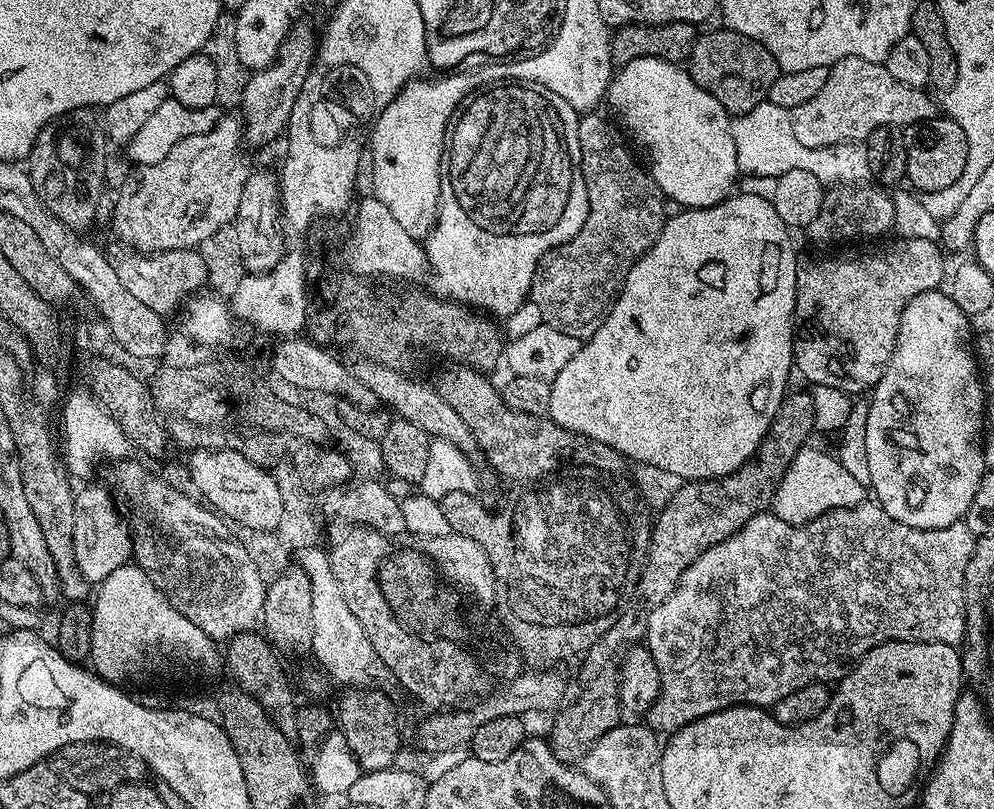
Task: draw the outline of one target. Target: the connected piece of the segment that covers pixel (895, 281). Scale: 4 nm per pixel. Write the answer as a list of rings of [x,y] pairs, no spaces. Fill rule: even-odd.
[[[888,238],[883,242],[876,242],[873,248],[864,248],[861,252],[840,252],[837,256],[828,256],[825,260],[816,260],[813,264],[804,264],[801,263],[796,270],[796,315],[794,317],[794,335],[792,338],[792,359],[794,361],[794,368],[797,373],[801,372],[802,375],[805,376],[806,379],[809,380],[809,385],[818,386],[818,387],[833,387],[834,390],[842,391],[847,394],[864,394],[869,390],[876,387],[878,381],[882,378],[882,374],[888,368],[888,363],[890,362],[890,358],[894,354],[894,350],[896,349],[896,339],[898,338],[898,326],[902,322],[902,310],[906,310],[906,306],[910,306],[910,302],[914,297],[918,294],[922,294],[923,292],[935,292],[937,289],[941,287],[940,284],[945,283],[946,280],[946,268],[944,272],[944,259],[946,259],[945,253],[942,251],[941,245],[934,240],[923,240],[922,238]]]

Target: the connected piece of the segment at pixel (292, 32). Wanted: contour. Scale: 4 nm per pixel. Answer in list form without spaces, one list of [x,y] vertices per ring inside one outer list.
[[[300,23],[292,24],[276,61],[268,68],[253,71],[247,77],[242,97],[242,123],[249,145],[268,144],[279,132],[281,135],[288,127],[290,110],[294,110],[294,102],[298,98],[300,88],[306,82],[318,47],[317,33],[312,33],[310,25]]]

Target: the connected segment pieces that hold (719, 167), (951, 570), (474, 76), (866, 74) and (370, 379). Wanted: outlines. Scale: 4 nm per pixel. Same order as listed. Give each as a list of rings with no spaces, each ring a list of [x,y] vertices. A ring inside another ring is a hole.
[[[647,56],[619,65],[608,83],[606,104],[616,111],[617,118],[624,123],[623,131],[628,131],[644,147],[643,159],[651,178],[660,188],[660,193],[671,203],[673,200],[680,204],[676,206],[681,209],[709,208],[733,195],[736,176],[741,175],[732,137],[733,117],[728,115],[722,102],[718,102],[714,94],[702,90],[702,86],[698,86],[698,82],[694,82],[691,74],[680,64]]]
[[[865,502],[859,504],[856,508],[835,508],[826,514],[822,514],[818,518],[814,518],[809,524],[794,525],[782,522],[782,518],[775,516],[770,510],[760,512],[754,518],[750,518],[750,522],[746,522],[746,526],[742,526],[742,530],[738,530],[730,538],[726,538],[726,542],[722,542],[718,546],[714,546],[710,550],[706,550],[696,559],[691,566],[682,574],[680,583],[676,589],[668,595],[664,601],[654,609],[648,616],[648,631],[646,633],[646,647],[652,652],[654,662],[660,671],[660,697],[653,702],[652,707],[646,713],[647,727],[655,730],[660,734],[671,734],[679,730],[682,726],[686,726],[690,722],[694,722],[698,718],[702,718],[706,714],[714,714],[723,708],[734,708],[738,704],[751,704],[753,708],[771,709],[782,698],[786,698],[786,694],[794,694],[794,690],[802,690],[802,686],[807,684],[819,684],[821,682],[839,682],[852,671],[857,662],[867,652],[874,650],[878,646],[882,646],[886,642],[894,642],[901,640],[902,642],[942,642],[943,644],[951,644],[953,646],[963,645],[964,642],[964,619],[966,618],[966,602],[964,601],[964,579],[966,578],[966,566],[970,562],[970,554],[974,550],[977,537],[972,535],[968,529],[967,523],[951,524],[945,528],[935,528],[934,530],[918,530],[910,526],[902,526],[902,522],[894,522],[890,518],[890,514],[886,514],[886,510],[882,510],[880,505],[875,502]]]
[[[500,64],[489,66],[488,76],[492,80],[488,80],[484,72],[455,72],[437,75],[440,76],[437,80],[417,78],[405,83],[403,93],[388,104],[370,136],[371,191],[376,199],[386,202],[386,210],[390,210],[403,229],[419,242],[431,232],[440,213],[442,161],[446,156],[446,137],[454,113],[489,81],[505,79]]]
[[[842,58],[828,68],[826,86],[822,86],[810,102],[791,109],[794,138],[798,138],[802,146],[829,148],[851,140],[867,141],[869,134],[879,128],[931,120],[938,108],[932,105],[928,94],[923,88],[911,88],[898,82],[883,63],[866,62],[866,58]]]
[[[360,358],[356,362],[357,364],[351,365],[351,369],[358,378],[358,382],[362,382],[362,386],[366,386],[366,390],[373,392],[377,401],[380,401],[385,409],[391,410],[399,419],[414,422],[414,426],[422,426],[422,430],[426,430],[428,436],[454,442],[454,446],[458,446],[469,454],[477,451],[476,439],[470,426],[466,426],[466,422],[462,422],[462,418],[455,413],[454,406],[450,406],[436,392],[431,383],[423,384],[420,380],[411,380],[406,376],[408,374],[405,371],[391,369],[365,359]]]

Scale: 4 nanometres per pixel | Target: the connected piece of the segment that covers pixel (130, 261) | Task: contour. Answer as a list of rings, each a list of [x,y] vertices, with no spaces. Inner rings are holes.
[[[119,246],[109,249],[109,259],[123,285],[150,310],[169,316],[178,306],[183,305],[192,295],[199,293],[208,282],[208,272],[199,249],[177,246],[161,252],[139,253]]]

